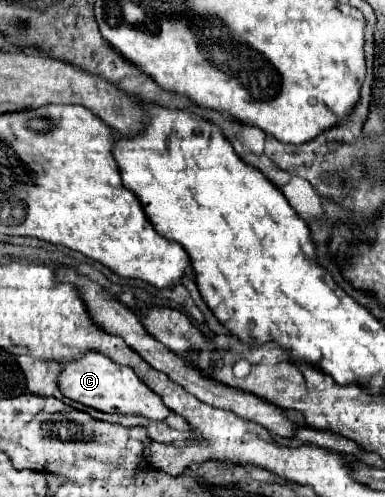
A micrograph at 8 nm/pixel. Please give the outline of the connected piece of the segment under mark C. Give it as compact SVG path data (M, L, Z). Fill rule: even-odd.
M86 353L78 361L64 363L62 373L58 379L58 385L64 393L64 397L78 401L86 407L104 411L104 413L122 413L122 415L142 415L152 421L164 421L170 411L166 405L160 401L156 393L152 393L140 379L138 375L124 365L116 365L112 359L108 359L102 353Z

